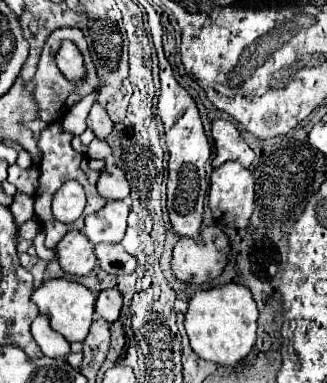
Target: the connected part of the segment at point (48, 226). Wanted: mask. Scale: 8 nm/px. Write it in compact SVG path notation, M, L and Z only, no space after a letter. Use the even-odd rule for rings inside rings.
M51 122L51 124L47 124L47 128L41 130L39 140L37 140L37 144L39 144L41 152L43 152L43 156L41 156L41 162L43 162L43 164L39 164L39 174L41 174L41 176L39 176L39 186L37 186L35 194L33 194L33 200L35 200L35 220L37 220L39 228L45 232L45 246L47 246L47 248L55 248L55 246L59 244L59 240L67 234L67 230L73 230L73 226L57 222L57 220L53 218L53 214L51 214L51 198L53 198L55 190L57 190L65 180L71 180L71 178L73 178L73 180L81 182L83 188L87 188L87 208L89 208L91 214L97 212L97 210L101 210L101 208L107 204L107 200L105 200L103 196L99 196L99 192L97 192L97 188L95 188L95 182L97 182L99 174L93 172L93 170L87 166L87 156L83 156L83 154L79 154L79 152L73 150L71 138L73 138L73 134L67 134L67 132L63 130L63 126L59 126L59 122Z

